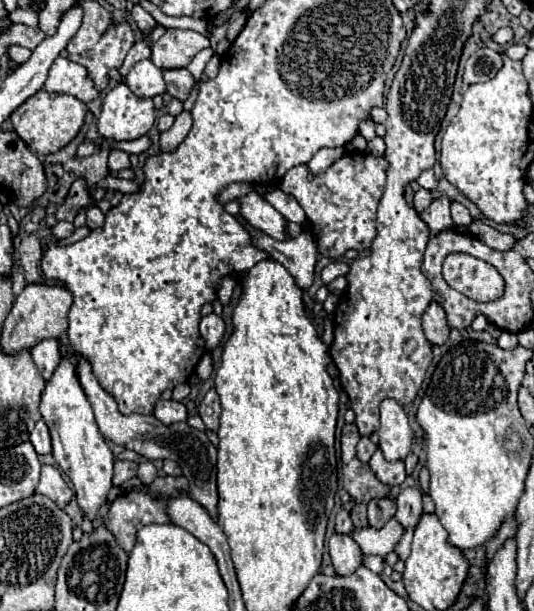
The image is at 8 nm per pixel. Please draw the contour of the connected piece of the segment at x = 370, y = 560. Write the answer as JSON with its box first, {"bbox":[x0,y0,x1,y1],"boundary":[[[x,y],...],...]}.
{"bbox":[363,555,384,574],"boundary":[[[370,555],[363,559],[363,564],[376,574],[381,574],[384,569],[384,559],[377,555]]]}

